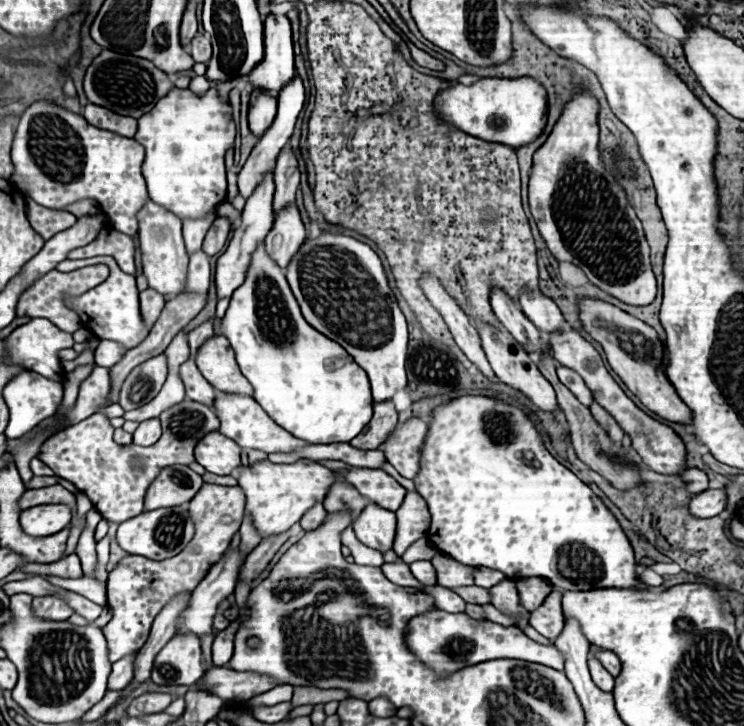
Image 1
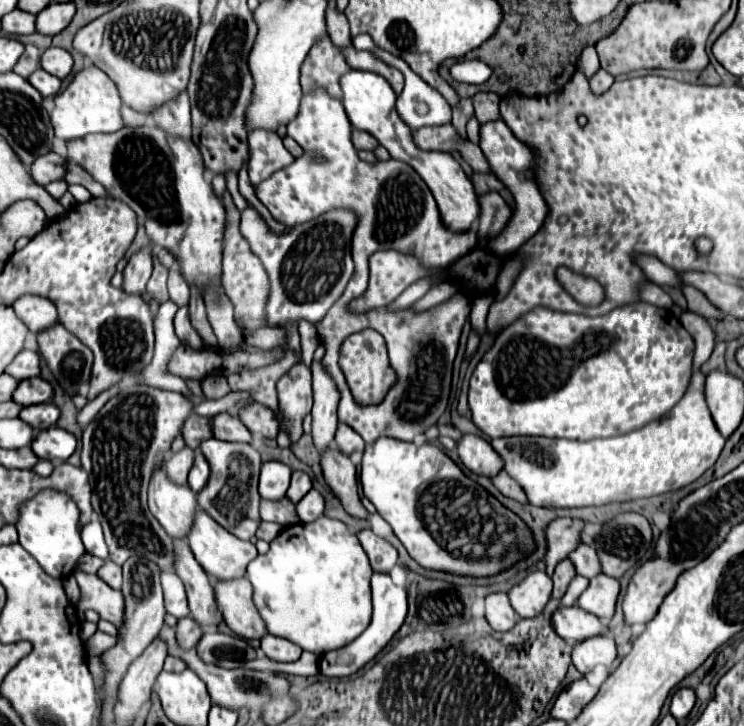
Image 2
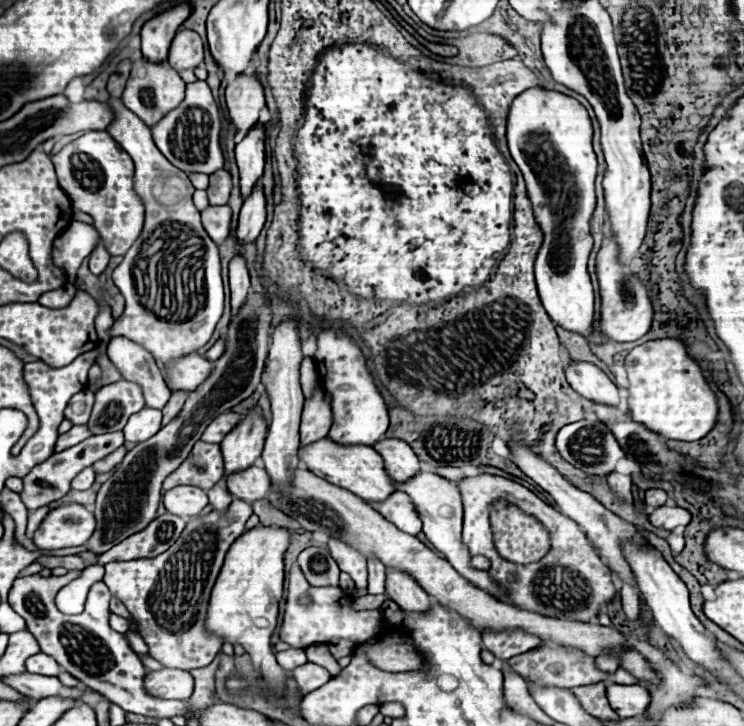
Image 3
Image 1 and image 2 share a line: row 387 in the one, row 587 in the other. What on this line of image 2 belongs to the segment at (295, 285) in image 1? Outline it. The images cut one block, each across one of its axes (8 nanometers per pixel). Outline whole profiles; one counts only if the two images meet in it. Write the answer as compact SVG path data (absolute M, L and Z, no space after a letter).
M374 572L372 574L372 620L368 624L368 628L350 644L346 644L340 650L330 650L324 656L320 656L320 672L324 676L332 676L332 678L342 678L342 676L350 676L356 670L360 670L366 662L370 662L388 642L390 638L400 630L404 618L406 618L406 588L396 586L390 578L388 572Z

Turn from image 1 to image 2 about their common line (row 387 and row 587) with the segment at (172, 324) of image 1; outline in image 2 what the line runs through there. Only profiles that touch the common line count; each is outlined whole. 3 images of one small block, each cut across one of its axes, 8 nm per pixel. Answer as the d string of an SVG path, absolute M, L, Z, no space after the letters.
M114 562L106 564L106 568L102 568L102 572L98 572L98 576L110 586L110 588L120 588L122 586L122 568Z

